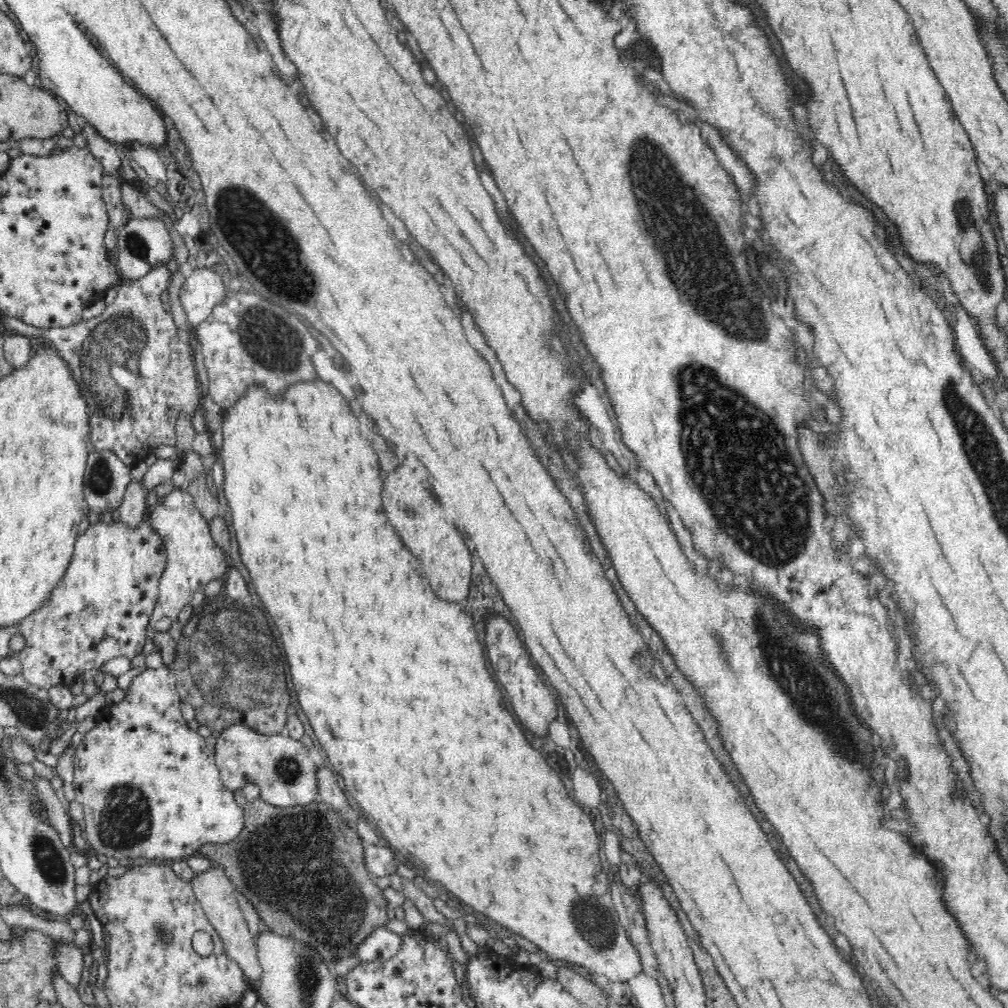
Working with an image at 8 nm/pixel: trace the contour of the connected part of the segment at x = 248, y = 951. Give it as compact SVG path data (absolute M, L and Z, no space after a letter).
M214 865L204 872L196 873L191 880L191 885L210 925L220 935L225 954L240 968L245 982L247 980L252 980L252 982L258 980L261 975L261 968L260 963L256 960L256 950L253 948L254 934L249 930L237 901L238 897L234 895L235 885L226 874L225 869L222 866Z

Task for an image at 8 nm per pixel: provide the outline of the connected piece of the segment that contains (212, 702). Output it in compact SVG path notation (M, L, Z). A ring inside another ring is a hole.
M228 596L220 599L210 598L194 608L194 614L183 625L182 635L176 643L176 654L190 656L190 678L177 680L177 691L181 700L190 702L194 708L198 708L196 719L199 724L205 724L212 731L221 731L230 725L242 724L265 735L286 733L292 688L288 688L288 668L284 668L280 636L276 636L276 628L272 628L272 624L266 620L260 606L246 608L238 602L242 601L235 601Z

